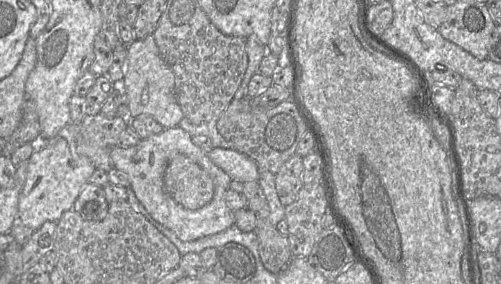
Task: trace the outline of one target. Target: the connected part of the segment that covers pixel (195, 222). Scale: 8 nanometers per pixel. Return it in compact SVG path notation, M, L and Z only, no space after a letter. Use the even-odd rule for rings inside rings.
M180 126L164 129L159 134L142 139L137 145L112 148L110 158L114 169L125 172L130 180L130 189L145 207L151 217L171 230L180 240L190 242L202 237L220 233L234 222L234 212L226 204L225 196L230 188L231 178L216 166L200 147L192 142L192 136ZM177 154L183 154L201 166L212 178L215 192L213 199L206 206L189 210L177 203L164 188L164 173L169 161Z

